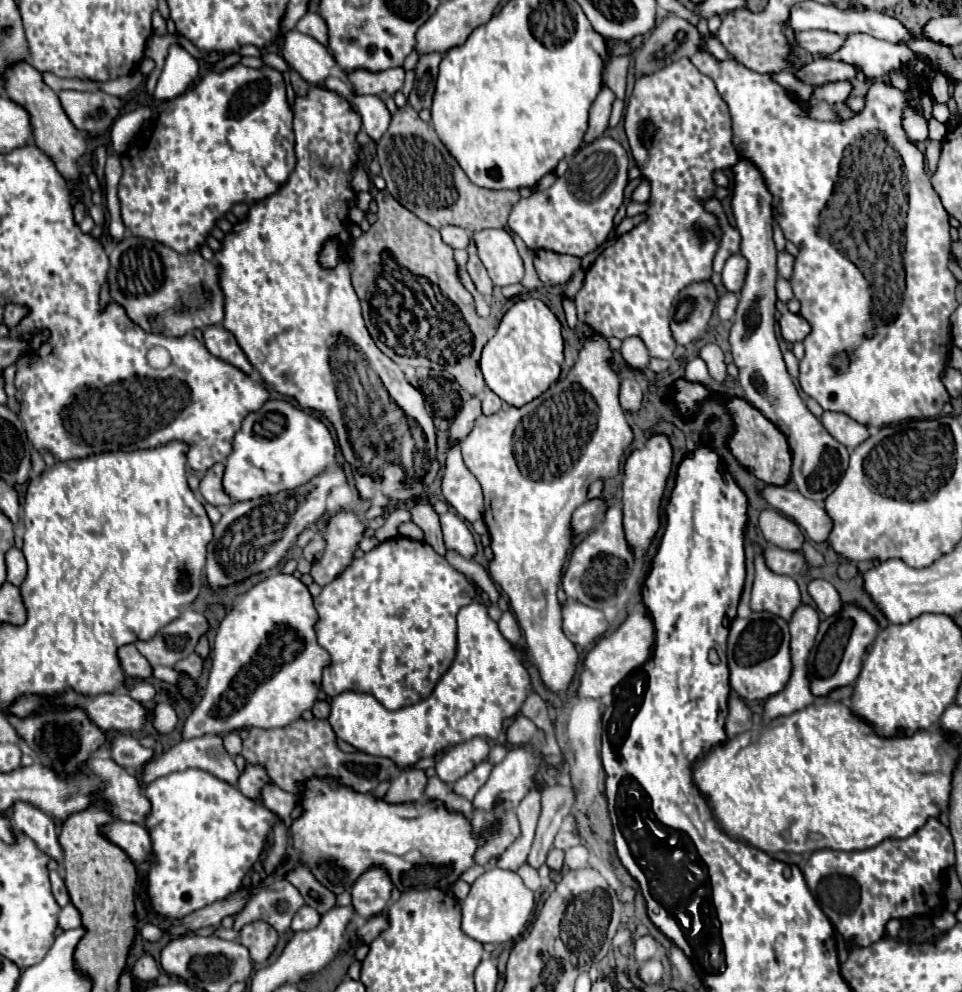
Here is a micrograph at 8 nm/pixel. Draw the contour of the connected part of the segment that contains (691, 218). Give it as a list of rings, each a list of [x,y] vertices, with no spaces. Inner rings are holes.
[[[680,59],[672,63],[668,69],[658,71],[656,75],[644,75],[636,81],[634,93],[630,95],[626,107],[626,135],[632,147],[632,155],[642,171],[642,175],[652,183],[650,195],[650,209],[646,211],[648,217],[630,233],[622,235],[614,245],[606,247],[602,255],[594,261],[588,269],[582,289],[576,293],[574,301],[578,307],[580,323],[590,325],[604,337],[640,337],[650,357],[658,359],[672,359],[676,349],[676,341],[670,331],[668,311],[672,299],[684,289],[688,283],[706,281],[712,275],[712,259],[718,249],[720,241],[720,227],[712,213],[702,207],[702,199],[714,195],[714,181],[712,173],[716,169],[730,169],[736,163],[738,153],[732,145],[732,121],[728,113],[728,105],[720,99],[720,93],[714,87],[714,81],[702,75],[690,59]],[[702,229],[714,231],[714,239],[702,241],[698,233]]]

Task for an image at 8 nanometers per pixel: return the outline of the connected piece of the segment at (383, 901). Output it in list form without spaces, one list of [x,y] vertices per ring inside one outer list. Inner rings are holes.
[[[374,865],[356,879],[352,887],[352,905],[356,907],[356,913],[364,917],[378,915],[386,909],[390,901],[390,891],[392,881],[388,871],[384,867]]]

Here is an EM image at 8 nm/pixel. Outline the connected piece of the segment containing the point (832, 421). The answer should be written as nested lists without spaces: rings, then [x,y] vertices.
[[[824,411],[820,417],[824,429],[836,439],[840,441],[848,451],[852,451],[854,447],[858,447],[864,439],[868,439],[868,429],[860,423],[856,423],[854,419],[850,419],[844,413],[836,413],[836,411]]]

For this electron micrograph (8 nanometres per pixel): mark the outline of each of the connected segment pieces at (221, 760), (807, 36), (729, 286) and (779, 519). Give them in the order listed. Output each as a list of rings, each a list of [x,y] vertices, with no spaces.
[[[202,735],[202,737],[196,737],[196,739],[188,739],[188,741],[182,741],[174,747],[170,747],[166,753],[162,753],[160,757],[152,759],[146,767],[144,767],[144,783],[152,783],[154,779],[162,777],[162,775],[168,775],[172,771],[184,771],[184,769],[190,769],[190,767],[196,767],[196,769],[204,769],[208,773],[212,773],[214,777],[230,783],[230,785],[236,785],[238,783],[238,769],[234,765],[234,759],[226,753],[226,749],[222,747],[222,737],[220,735]]]
[[[802,31],[794,33],[796,45],[810,51],[812,55],[828,55],[832,51],[840,49],[840,43],[844,41],[836,33],[830,31]]]
[[[740,253],[726,259],[724,269],[722,269],[722,285],[726,287],[726,291],[740,293],[746,279],[746,265],[748,261]]]
[[[766,509],[760,513],[760,529],[768,543],[786,549],[786,551],[800,551],[804,545],[804,535],[800,527],[790,521],[788,517],[780,515],[778,511]]]

